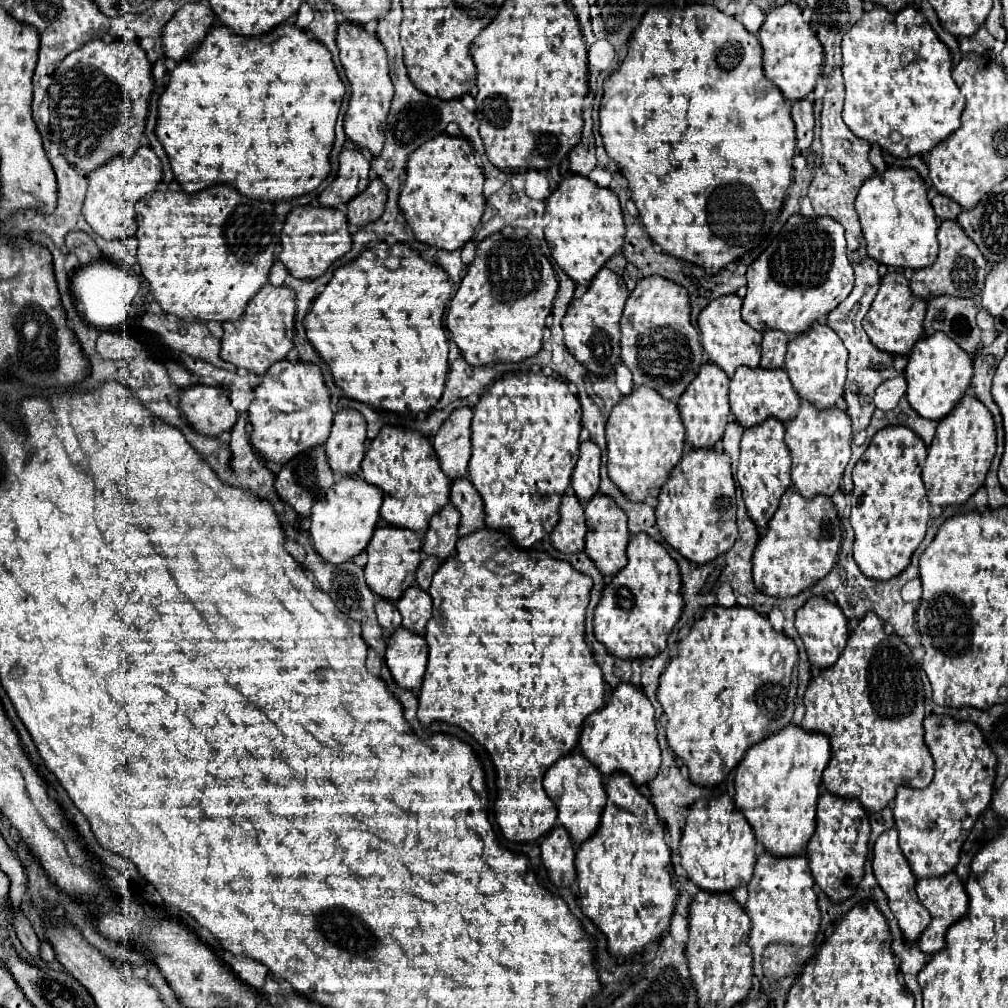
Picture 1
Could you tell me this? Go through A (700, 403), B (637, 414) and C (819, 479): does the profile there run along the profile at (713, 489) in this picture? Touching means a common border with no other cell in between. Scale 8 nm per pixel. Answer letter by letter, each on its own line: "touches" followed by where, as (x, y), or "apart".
A: touches (702, 448)
B: touches (669, 474)
C: apart

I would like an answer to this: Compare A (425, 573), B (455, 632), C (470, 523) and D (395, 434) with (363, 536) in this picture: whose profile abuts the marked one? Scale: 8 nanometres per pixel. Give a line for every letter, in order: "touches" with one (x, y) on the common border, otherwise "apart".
A: apart
B: apart
C: apart
D: touches (378, 488)

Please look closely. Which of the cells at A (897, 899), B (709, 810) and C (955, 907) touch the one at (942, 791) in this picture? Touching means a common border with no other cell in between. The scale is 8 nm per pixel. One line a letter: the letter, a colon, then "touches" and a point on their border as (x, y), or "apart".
A: touches (903, 854)
B: apart
C: touches (936, 875)

